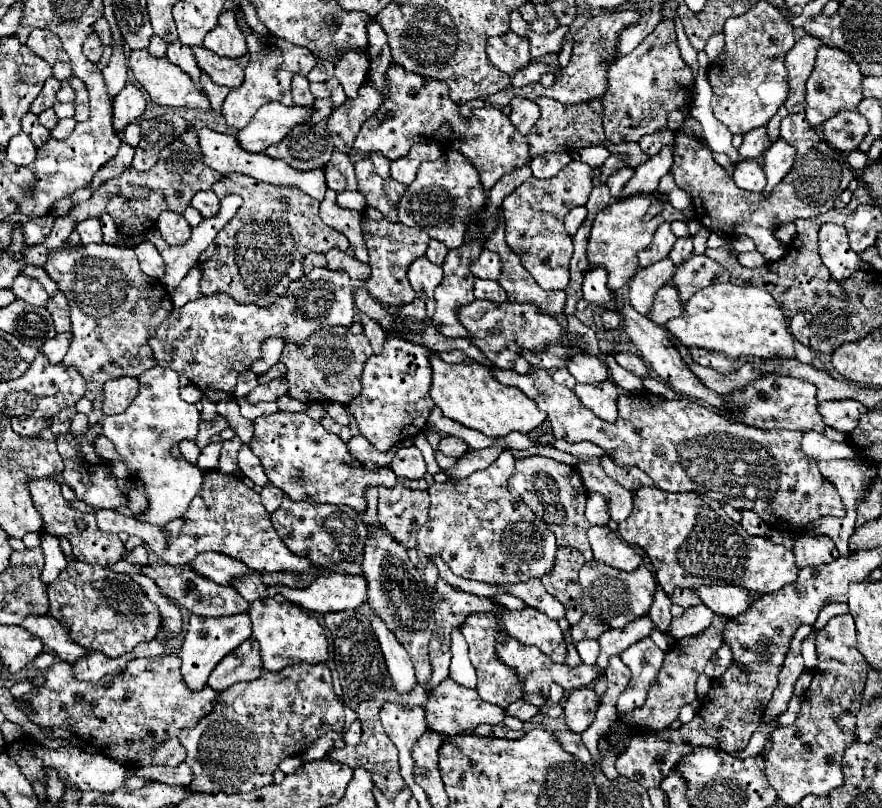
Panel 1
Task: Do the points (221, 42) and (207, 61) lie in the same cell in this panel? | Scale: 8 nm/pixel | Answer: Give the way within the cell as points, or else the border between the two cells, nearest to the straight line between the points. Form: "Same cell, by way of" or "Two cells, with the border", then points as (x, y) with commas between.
Two cells, with the border (203, 46), (206, 49), (213, 51), (214, 53), (216, 53), (216, 55), (219, 55), (220, 57), (236, 58), (243, 57), (244, 55), (248, 54)

